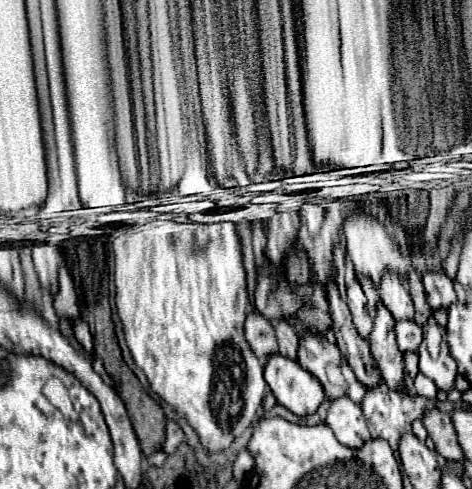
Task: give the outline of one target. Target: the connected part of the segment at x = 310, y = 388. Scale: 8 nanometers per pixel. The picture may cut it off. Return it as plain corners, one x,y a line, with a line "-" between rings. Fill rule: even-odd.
282,354
270,356
264,368
264,380
276,396
278,404
286,406
296,416
314,414
326,400
326,392
320,380
306,372
296,360
284,358

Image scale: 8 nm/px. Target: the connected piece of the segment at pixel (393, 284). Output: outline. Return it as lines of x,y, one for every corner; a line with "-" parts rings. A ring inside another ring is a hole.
390,270
384,272
378,292
380,292
384,306
392,312
396,320
414,318
414,302
410,298
410,288
396,272
390,272

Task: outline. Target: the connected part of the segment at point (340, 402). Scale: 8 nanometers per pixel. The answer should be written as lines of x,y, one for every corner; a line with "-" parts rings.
340,396
338,400
330,402
326,424
332,428
338,442
348,448
360,448
366,440
370,440
362,408
354,404
348,396

